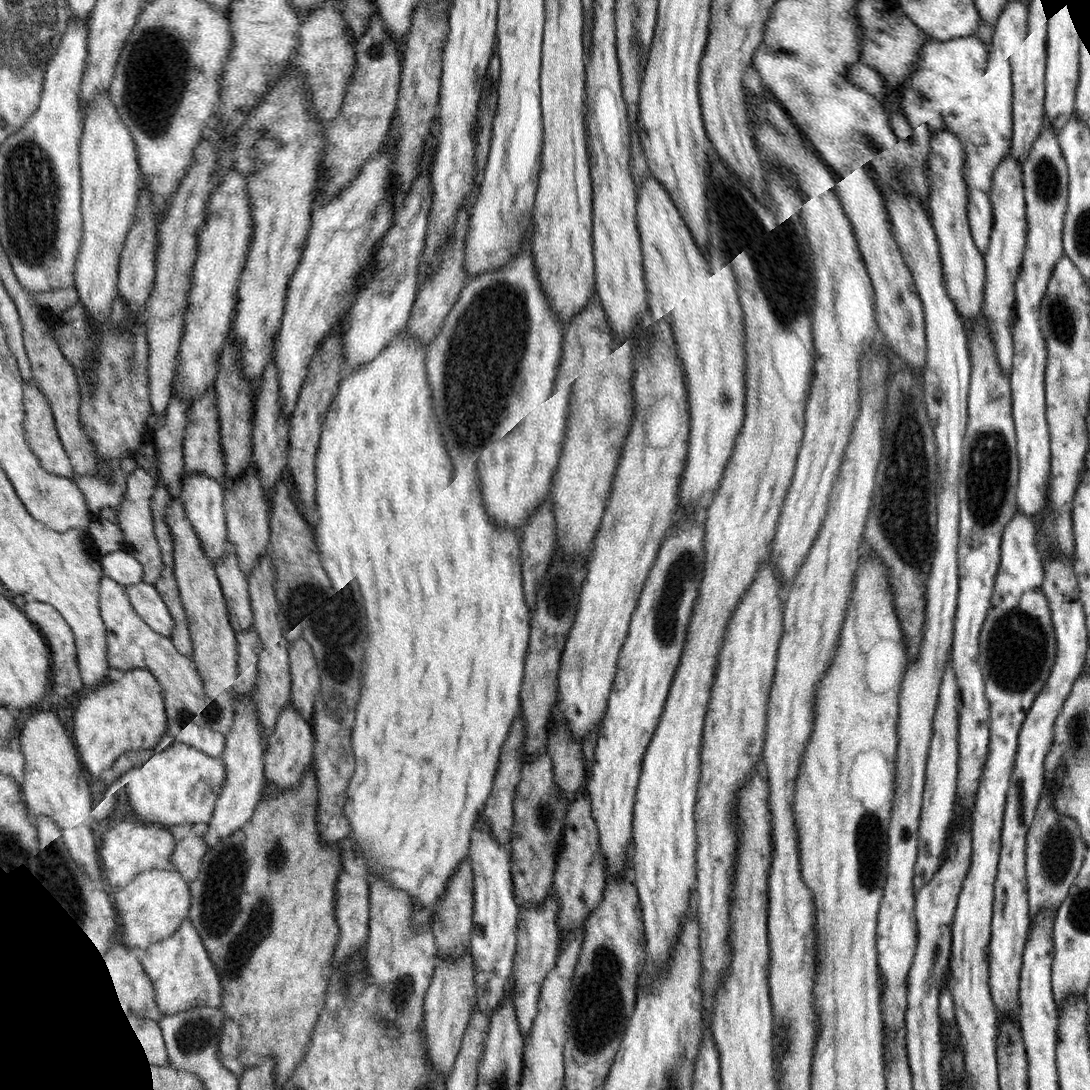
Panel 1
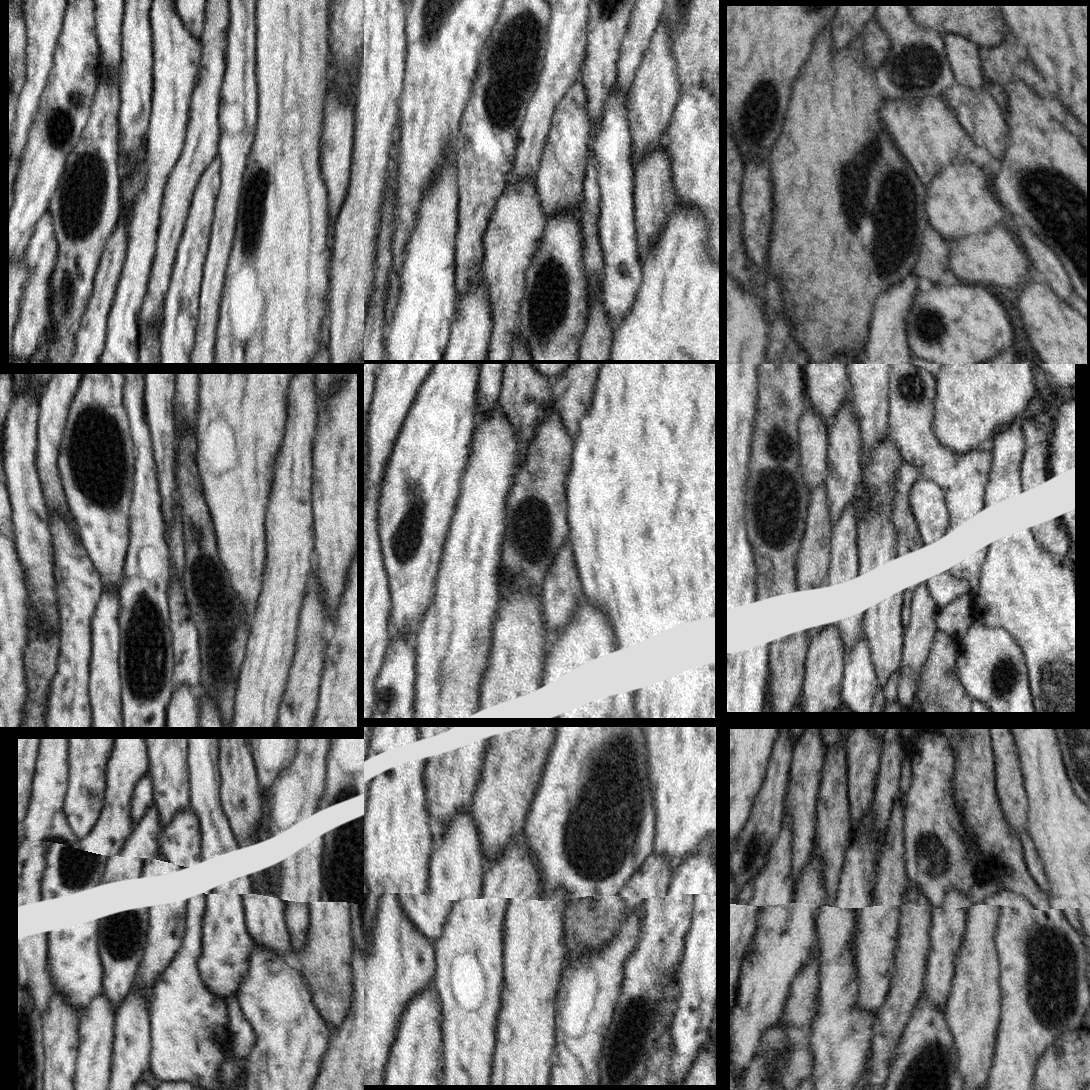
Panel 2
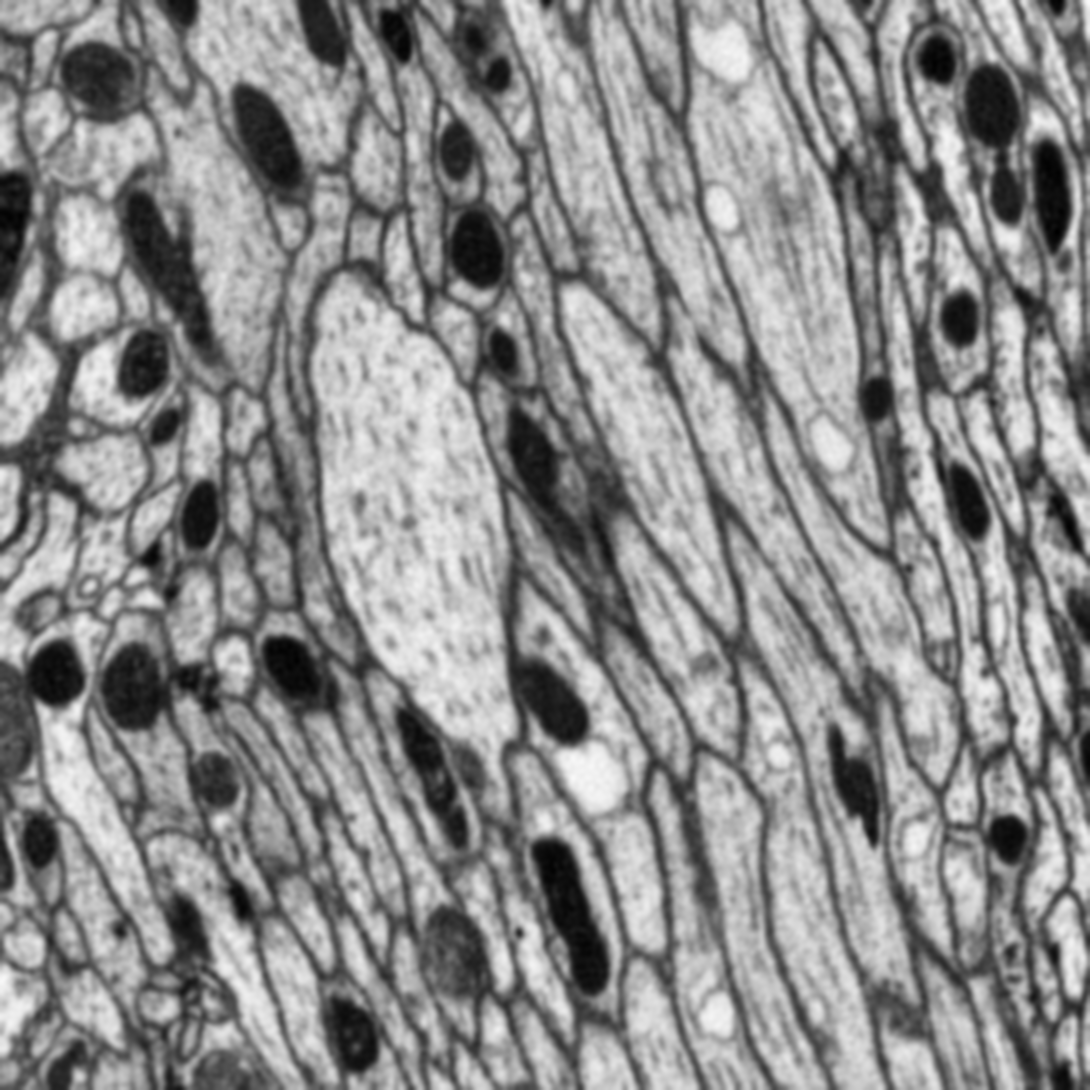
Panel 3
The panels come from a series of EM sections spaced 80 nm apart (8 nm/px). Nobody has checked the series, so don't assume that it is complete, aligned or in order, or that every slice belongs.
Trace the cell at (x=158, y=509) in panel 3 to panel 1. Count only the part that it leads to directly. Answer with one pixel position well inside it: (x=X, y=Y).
(x=148, y=605)

